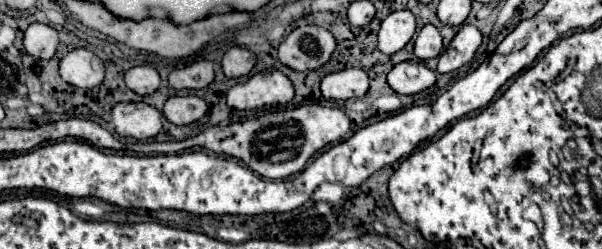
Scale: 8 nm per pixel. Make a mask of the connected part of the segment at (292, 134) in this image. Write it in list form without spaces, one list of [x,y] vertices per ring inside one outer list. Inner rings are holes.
[[[320,104],[298,106],[294,110],[264,114],[254,120],[236,122],[228,126],[212,126],[202,134],[182,142],[128,142],[128,150],[138,154],[176,154],[188,148],[204,148],[216,154],[228,154],[240,158],[250,170],[264,178],[288,178],[302,172],[312,154],[322,150],[326,144],[342,140],[350,130],[350,120],[340,108],[328,108]]]

